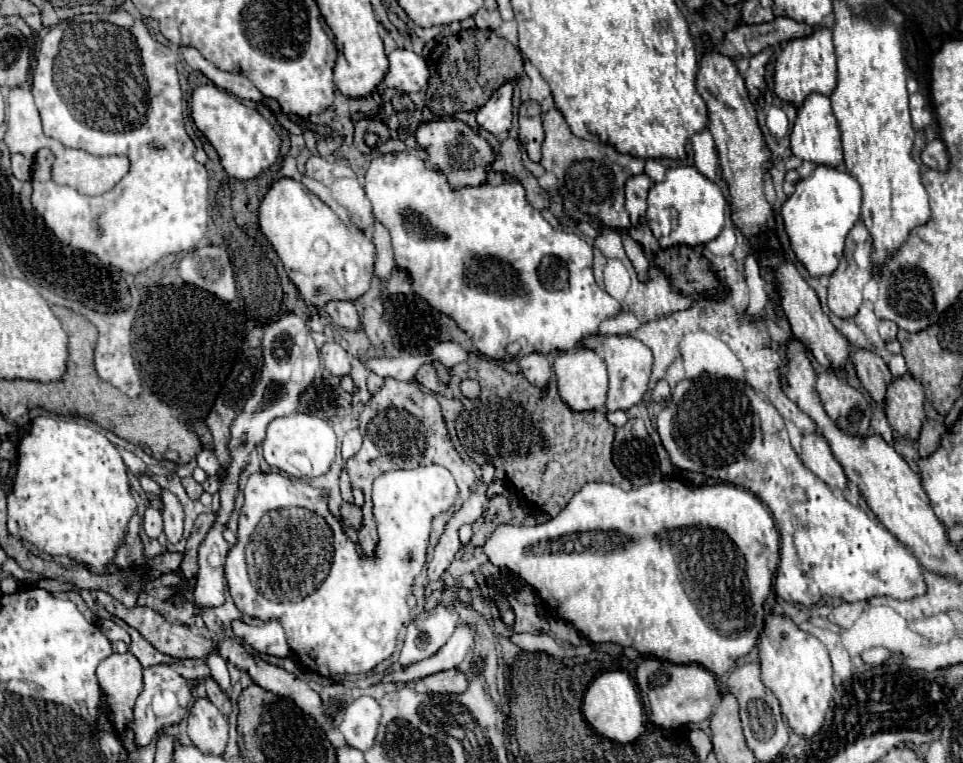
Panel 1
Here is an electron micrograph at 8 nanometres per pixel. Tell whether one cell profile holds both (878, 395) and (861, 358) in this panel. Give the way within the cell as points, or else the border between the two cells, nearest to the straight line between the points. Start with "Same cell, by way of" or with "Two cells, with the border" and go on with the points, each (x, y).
Same cell, by way of (873, 368)

